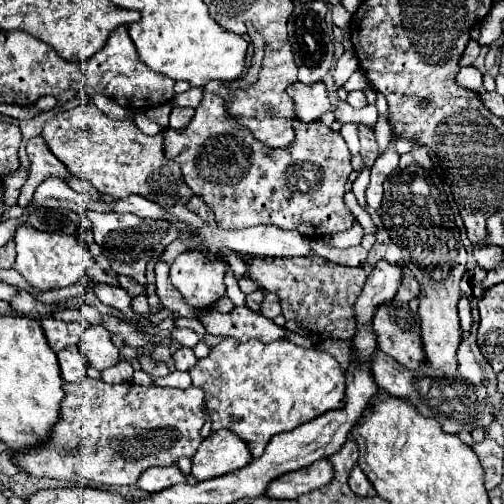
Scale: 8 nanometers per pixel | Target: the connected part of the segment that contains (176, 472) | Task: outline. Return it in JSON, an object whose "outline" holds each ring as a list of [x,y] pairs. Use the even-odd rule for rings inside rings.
{"outline":[[[175,466],[175,468],[149,468],[147,472],[143,472],[143,476],[139,476],[137,486],[149,494],[153,492],[161,492],[169,486],[181,484],[185,482],[185,474]]]}

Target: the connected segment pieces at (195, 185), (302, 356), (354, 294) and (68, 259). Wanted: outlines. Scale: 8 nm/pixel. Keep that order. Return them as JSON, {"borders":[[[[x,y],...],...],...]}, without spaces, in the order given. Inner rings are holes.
{"borders":[[[[205,92],[201,104],[195,108],[195,116],[187,128],[169,128],[165,136],[165,156],[181,166],[187,186],[197,194],[213,212],[219,228],[249,228],[257,224],[275,224],[283,230],[299,230],[309,238],[319,238],[323,234],[349,230],[355,216],[343,202],[347,176],[351,174],[351,154],[339,132],[323,126],[321,122],[303,124],[293,122],[295,140],[285,148],[267,148],[259,144],[227,110],[225,100],[213,92]]],[[[223,338],[211,348],[207,358],[197,360],[189,370],[193,386],[205,392],[205,404],[211,410],[213,430],[227,428],[241,436],[259,458],[271,436],[293,430],[303,422],[329,410],[341,408],[345,398],[345,372],[339,362],[321,350],[305,350],[279,338],[271,344],[249,340],[245,344]]],[[[307,256],[307,258],[253,258],[247,260],[251,276],[261,284],[263,290],[279,296],[285,316],[285,328],[307,336],[315,344],[335,338],[353,342],[357,332],[355,300],[363,292],[365,270],[349,268],[327,258]]],[[[23,224],[15,232],[15,244],[17,244],[17,258],[13,268],[37,292],[73,286],[83,280],[83,276],[91,266],[95,266],[95,258],[91,256],[89,248],[83,242],[79,242],[75,236],[67,236],[59,232],[51,232],[51,234],[39,232],[33,226]]]]}

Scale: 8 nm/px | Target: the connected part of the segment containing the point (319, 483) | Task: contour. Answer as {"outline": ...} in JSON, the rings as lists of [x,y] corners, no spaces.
{"outline":[[[321,458],[315,464],[295,470],[295,472],[287,472],[283,476],[279,476],[277,480],[273,480],[267,488],[267,496],[269,498],[281,498],[281,500],[295,500],[301,494],[319,490],[323,486],[327,486],[331,482],[335,474],[335,468],[331,464],[329,458]]]}

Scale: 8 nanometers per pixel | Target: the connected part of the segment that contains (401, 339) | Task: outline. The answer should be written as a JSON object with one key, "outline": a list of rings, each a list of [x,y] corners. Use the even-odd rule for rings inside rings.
{"outline":[[[383,302],[373,316],[373,330],[377,334],[377,346],[399,364],[415,370],[423,364],[419,320],[403,302]]]}

